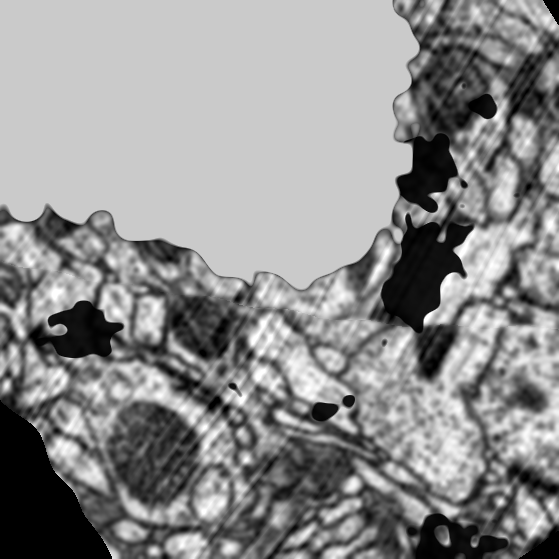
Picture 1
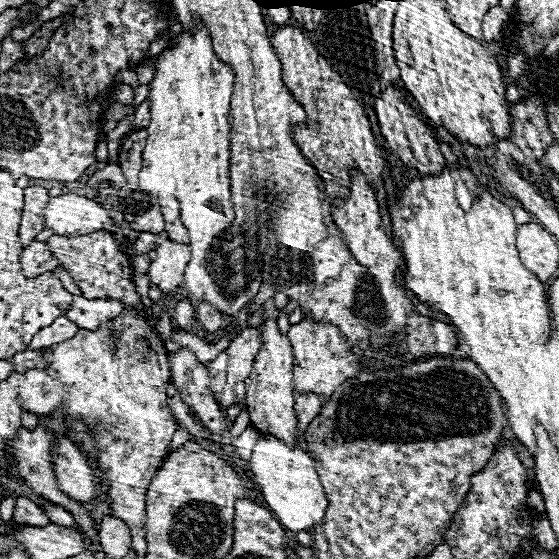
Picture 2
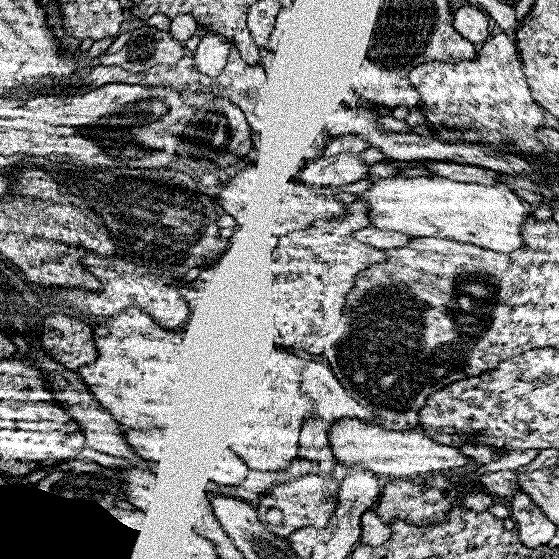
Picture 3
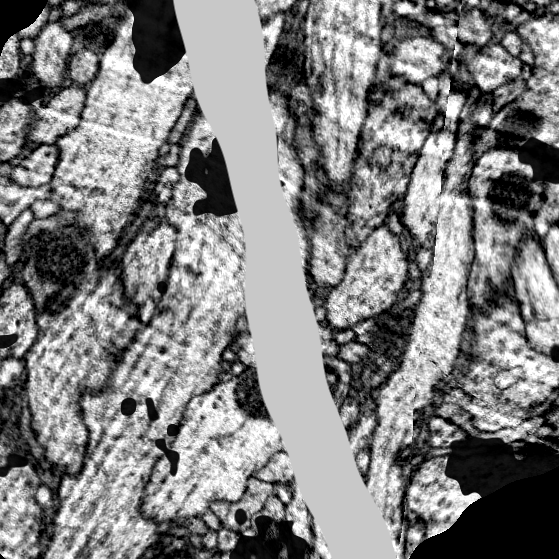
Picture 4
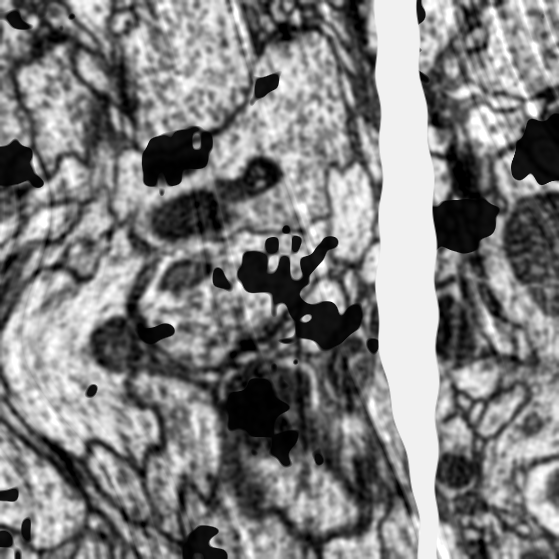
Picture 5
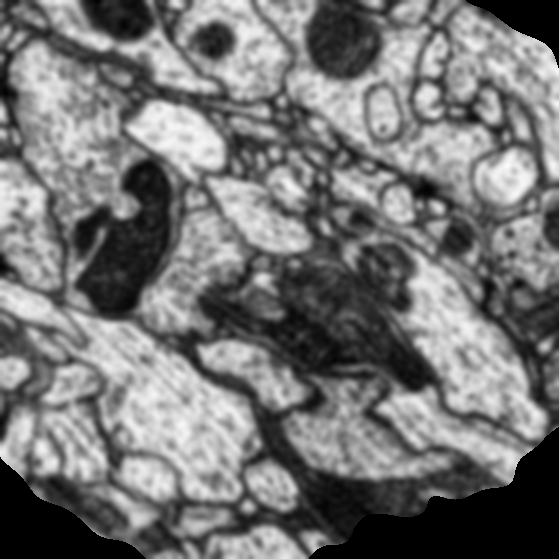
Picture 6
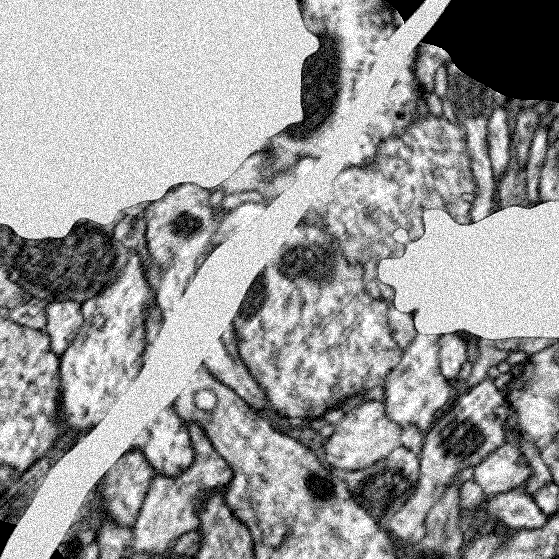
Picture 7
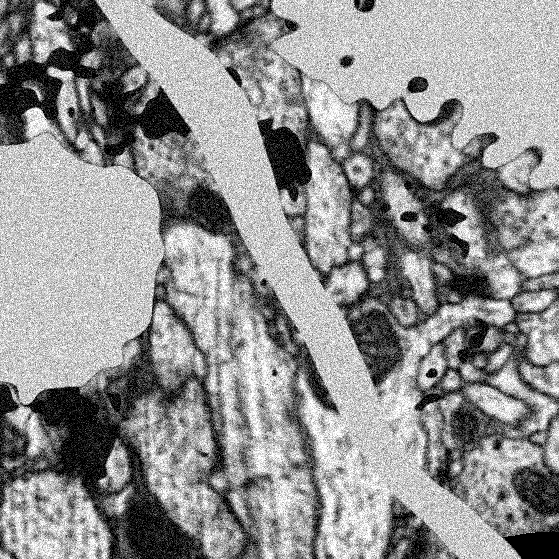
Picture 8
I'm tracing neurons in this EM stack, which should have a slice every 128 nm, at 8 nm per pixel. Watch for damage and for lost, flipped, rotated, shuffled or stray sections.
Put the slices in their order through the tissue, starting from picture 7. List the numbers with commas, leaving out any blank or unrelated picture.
7, 1, 5, 3, 6, 2, 8, 4

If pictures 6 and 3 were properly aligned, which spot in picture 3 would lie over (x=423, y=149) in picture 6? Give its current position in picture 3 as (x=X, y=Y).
(x=224, y=0)

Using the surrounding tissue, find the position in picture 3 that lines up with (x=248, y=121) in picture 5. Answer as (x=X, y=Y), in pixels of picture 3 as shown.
(x=506, y=340)

